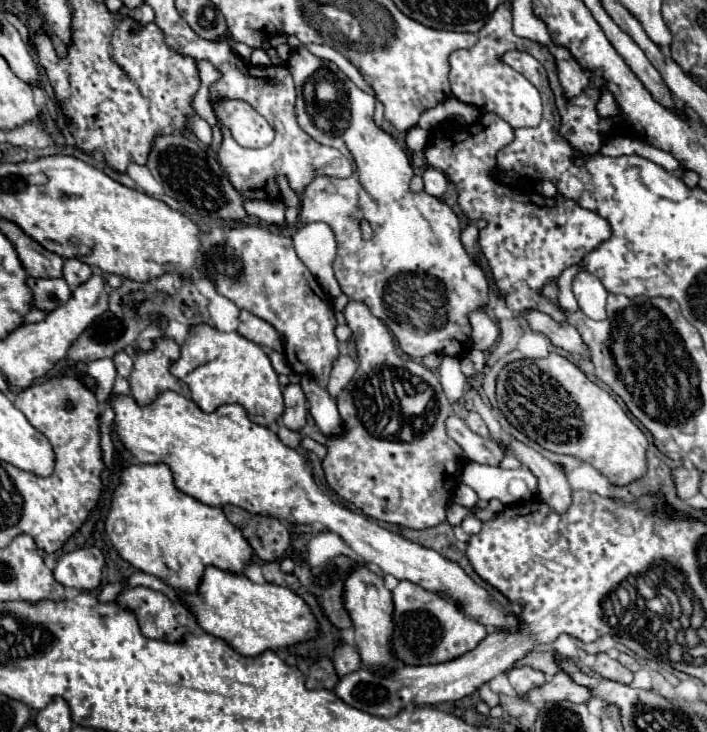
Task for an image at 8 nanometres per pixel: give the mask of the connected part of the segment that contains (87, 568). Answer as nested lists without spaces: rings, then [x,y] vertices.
[[[87,546],[59,556],[53,576],[67,588],[95,590],[101,584],[103,564],[103,552],[95,546]]]

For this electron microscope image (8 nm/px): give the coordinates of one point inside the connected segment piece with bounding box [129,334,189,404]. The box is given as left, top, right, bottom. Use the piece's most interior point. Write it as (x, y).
(150, 376)

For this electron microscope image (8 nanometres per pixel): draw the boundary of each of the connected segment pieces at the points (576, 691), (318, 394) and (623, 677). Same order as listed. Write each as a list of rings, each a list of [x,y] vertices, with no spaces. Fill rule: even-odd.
[[[559,672],[553,676],[553,680],[549,684],[543,684],[541,688],[531,690],[525,698],[533,700],[533,702],[549,702],[549,700],[569,700],[569,702],[589,702],[591,698],[591,690],[587,686],[575,684],[571,680],[571,676],[567,676],[565,672]]]
[[[303,376],[301,388],[309,400],[309,412],[325,436],[337,436],[341,432],[341,416],[335,400],[313,378]]]
[[[599,652],[597,654],[597,660],[591,668],[595,674],[607,678],[607,680],[615,680],[615,682],[621,682],[621,684],[631,684],[633,682],[633,674],[621,666],[617,660],[609,658],[605,652]]]

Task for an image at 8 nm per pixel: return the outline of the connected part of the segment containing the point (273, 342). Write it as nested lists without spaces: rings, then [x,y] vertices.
[[[241,310],[241,316],[239,316],[239,328],[237,332],[241,336],[245,336],[247,340],[263,346],[263,348],[269,348],[269,350],[277,350],[277,352],[283,352],[281,348],[281,336],[279,332],[267,324],[265,320],[253,316],[251,312],[247,310]]]

